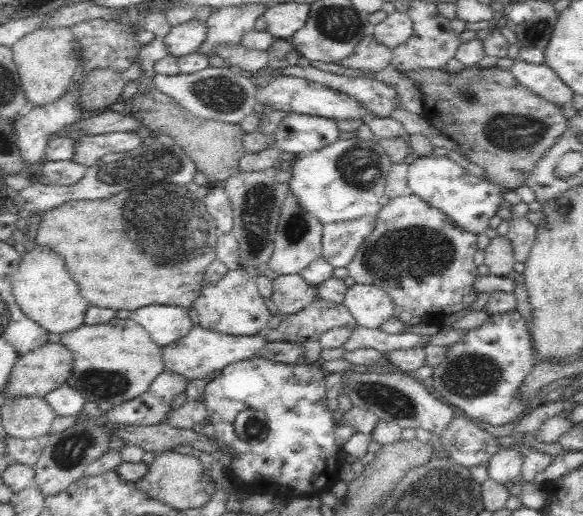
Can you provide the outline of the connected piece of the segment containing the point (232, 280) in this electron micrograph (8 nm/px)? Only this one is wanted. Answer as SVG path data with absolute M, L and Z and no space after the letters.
M242 267L228 270L219 281L202 286L194 307L199 313L201 327L229 335L255 335L268 325L272 315L263 303L255 275Z

